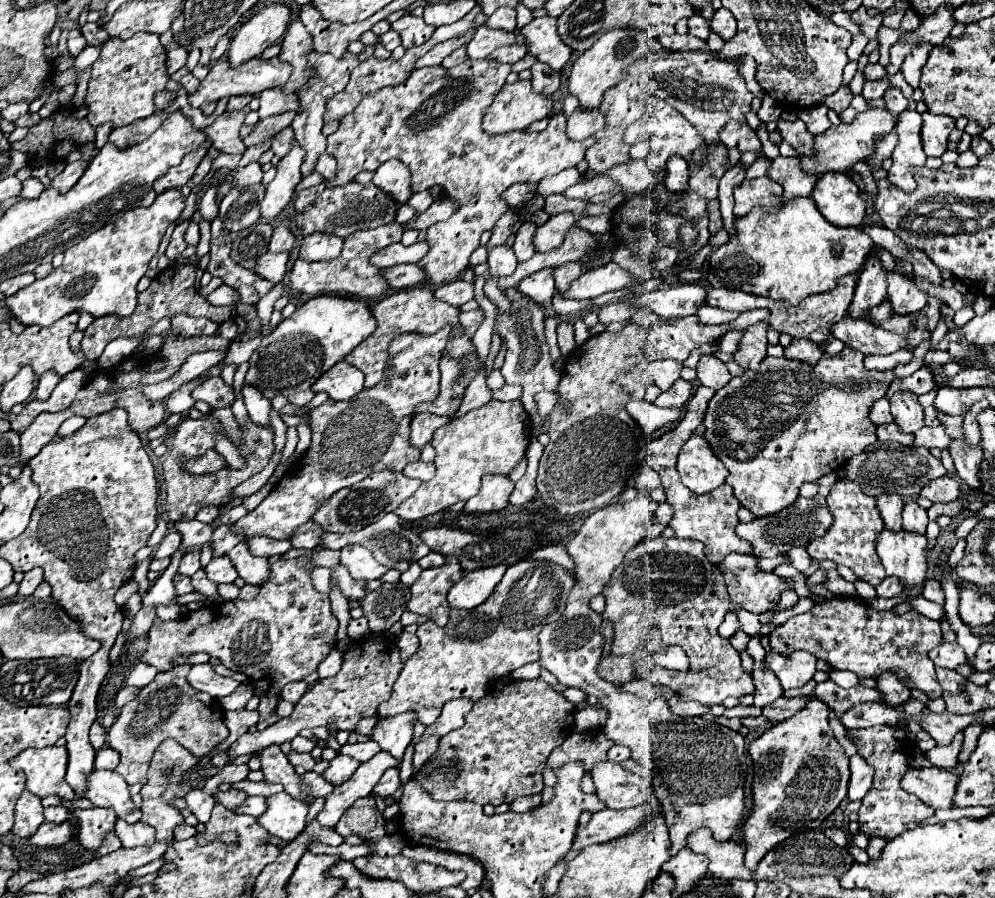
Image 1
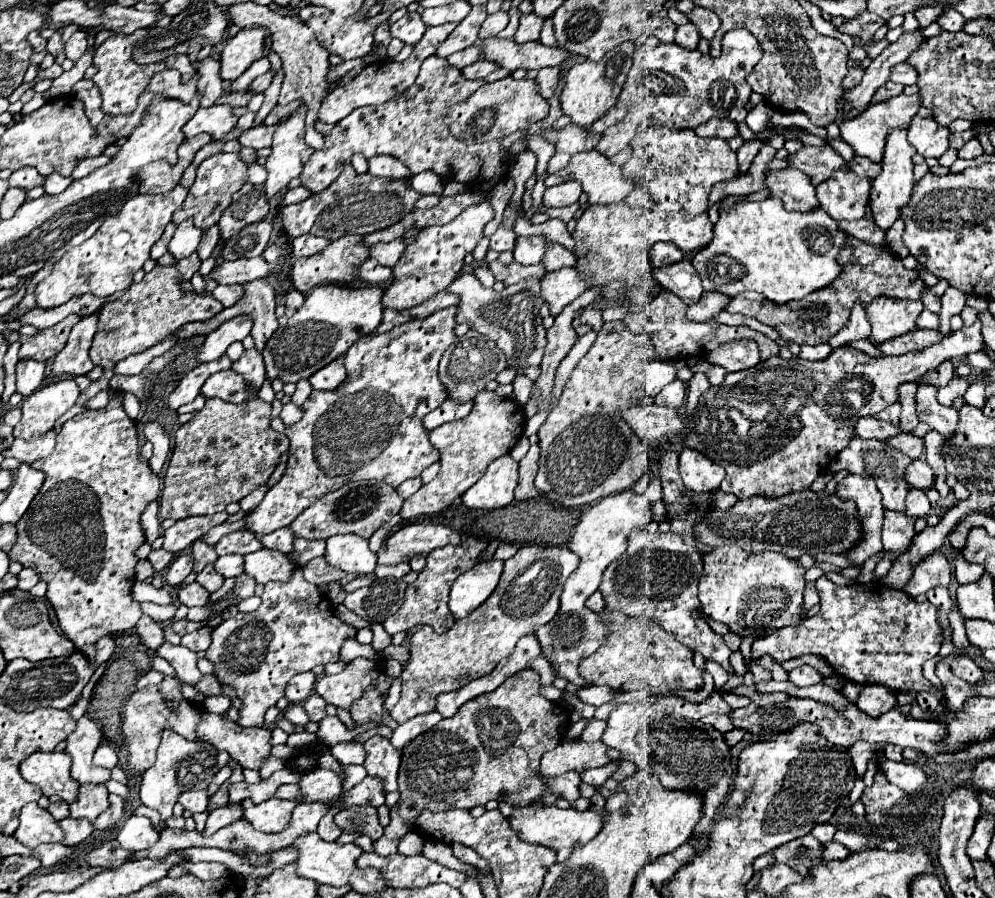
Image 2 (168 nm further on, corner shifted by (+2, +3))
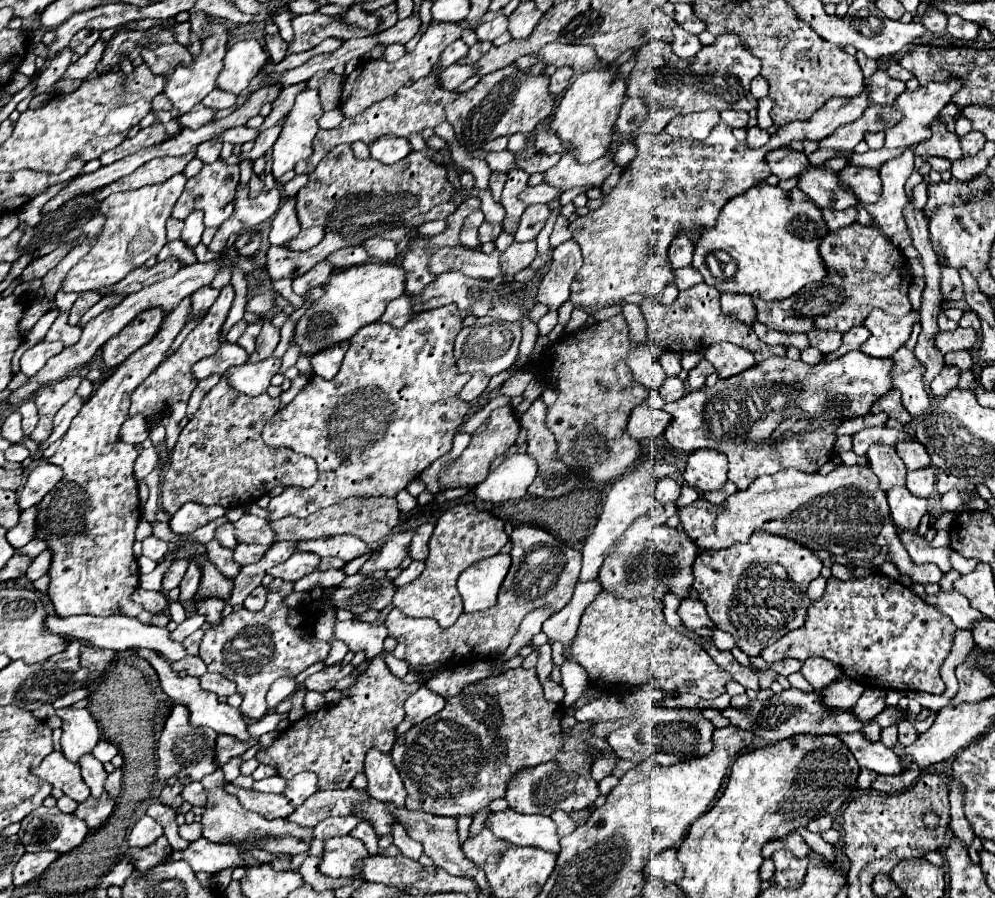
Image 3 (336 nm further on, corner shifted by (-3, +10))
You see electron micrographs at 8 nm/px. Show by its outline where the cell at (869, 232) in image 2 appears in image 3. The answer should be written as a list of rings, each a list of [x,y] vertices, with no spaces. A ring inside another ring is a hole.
[[[826,207],[826,209],[822,209],[822,213],[824,213],[824,221],[828,223],[828,227],[830,227],[832,231],[842,229],[842,227],[848,227],[848,225],[856,223],[856,219],[858,219],[856,207],[848,207],[848,209],[844,209],[844,211]]]

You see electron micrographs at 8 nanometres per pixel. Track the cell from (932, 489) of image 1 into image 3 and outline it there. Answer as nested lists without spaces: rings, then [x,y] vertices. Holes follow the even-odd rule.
[[[910,441],[910,443],[898,443],[896,451],[900,455],[900,459],[904,461],[904,465],[908,467],[908,471],[916,471],[916,469],[924,469],[930,467],[930,455],[926,451],[926,447],[918,441]]]

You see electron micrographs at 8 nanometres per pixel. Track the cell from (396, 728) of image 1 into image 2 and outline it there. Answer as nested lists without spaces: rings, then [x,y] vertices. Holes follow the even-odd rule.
[[[373,736],[365,744],[367,758],[363,762],[367,776],[375,776],[383,780],[383,792],[395,792],[397,790],[397,770],[401,762],[401,754],[397,748],[391,746],[391,742],[383,736]]]

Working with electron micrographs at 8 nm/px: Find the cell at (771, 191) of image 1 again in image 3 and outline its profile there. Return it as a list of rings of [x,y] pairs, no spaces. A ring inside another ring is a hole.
[[[806,165],[800,171],[798,189],[804,191],[820,209],[824,207],[848,209],[858,203],[850,191],[840,187],[834,171],[830,169],[824,171],[824,167],[816,167],[816,165]]]

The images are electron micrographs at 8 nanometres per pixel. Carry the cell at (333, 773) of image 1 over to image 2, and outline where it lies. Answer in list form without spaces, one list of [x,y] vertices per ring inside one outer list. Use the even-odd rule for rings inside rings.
[[[317,768],[309,774],[303,774],[299,780],[301,798],[297,802],[327,802],[341,794],[341,778],[331,772]]]

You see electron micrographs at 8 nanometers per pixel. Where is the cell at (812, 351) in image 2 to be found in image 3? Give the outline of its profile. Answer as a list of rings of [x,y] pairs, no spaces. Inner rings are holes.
[[[810,331],[808,341],[810,347],[816,347],[822,355],[828,355],[840,347],[842,335],[838,331]]]

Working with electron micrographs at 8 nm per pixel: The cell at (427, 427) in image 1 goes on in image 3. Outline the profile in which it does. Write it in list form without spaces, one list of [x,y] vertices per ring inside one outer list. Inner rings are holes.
[[[474,373],[472,375],[472,379],[462,387],[462,391],[458,393],[458,399],[462,399],[462,401],[466,401],[466,403],[472,403],[476,397],[480,397],[484,391],[486,391],[486,387],[488,387],[488,377],[486,375],[480,375],[480,373]]]

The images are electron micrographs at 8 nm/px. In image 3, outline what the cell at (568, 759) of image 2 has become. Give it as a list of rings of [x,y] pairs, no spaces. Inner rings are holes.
[[[584,749],[584,751],[558,751],[548,763],[524,769],[508,783],[506,801],[510,809],[518,813],[542,813],[550,815],[558,809],[562,811],[582,811],[592,807],[598,799],[598,781],[592,779],[590,767],[592,759],[596,759],[598,749]]]

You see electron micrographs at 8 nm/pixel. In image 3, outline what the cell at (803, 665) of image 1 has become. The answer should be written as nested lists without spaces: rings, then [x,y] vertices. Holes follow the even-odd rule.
[[[812,657],[812,659],[806,659],[802,663],[802,669],[800,673],[804,675],[804,679],[808,683],[812,683],[814,689],[820,689],[824,685],[830,685],[832,681],[836,681],[836,677],[842,673],[840,667],[836,667],[832,661],[828,659],[822,659],[822,657]]]

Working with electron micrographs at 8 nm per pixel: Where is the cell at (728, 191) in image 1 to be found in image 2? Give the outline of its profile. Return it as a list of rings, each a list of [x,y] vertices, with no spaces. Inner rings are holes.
[[[749,140],[749,142],[745,142],[745,144],[737,150],[737,160],[739,160],[741,174],[743,174],[743,172],[747,172],[749,164],[751,164],[751,162],[753,162],[753,158],[759,154],[761,146],[763,146],[763,142],[761,142],[761,140]]]

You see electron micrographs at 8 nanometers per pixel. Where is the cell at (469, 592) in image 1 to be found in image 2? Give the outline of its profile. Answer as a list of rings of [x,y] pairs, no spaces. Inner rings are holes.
[[[487,560],[461,574],[451,588],[449,610],[455,620],[467,618],[471,610],[479,608],[495,590],[503,572],[501,560]]]

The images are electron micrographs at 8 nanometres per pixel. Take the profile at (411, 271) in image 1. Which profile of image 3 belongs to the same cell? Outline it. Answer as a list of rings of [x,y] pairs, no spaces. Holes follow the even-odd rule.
[[[346,247],[346,249],[340,249],[332,255],[328,255],[328,261],[336,269],[350,269],[350,267],[360,267],[360,265],[372,263],[376,259],[372,255],[368,255],[368,251],[364,247]]]

